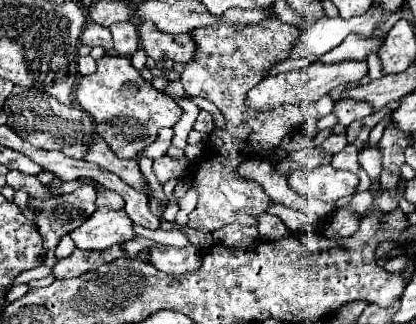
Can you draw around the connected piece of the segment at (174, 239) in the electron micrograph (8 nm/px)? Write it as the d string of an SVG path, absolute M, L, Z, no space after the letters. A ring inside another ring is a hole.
M136 226L136 234L148 238L148 240L166 244L166 246L188 246L188 244L190 244L188 238L186 238L186 234L180 232L180 230L170 230L170 232L166 232L166 230L160 230L160 228L158 228L158 230L146 230L146 228L142 228L142 226Z

